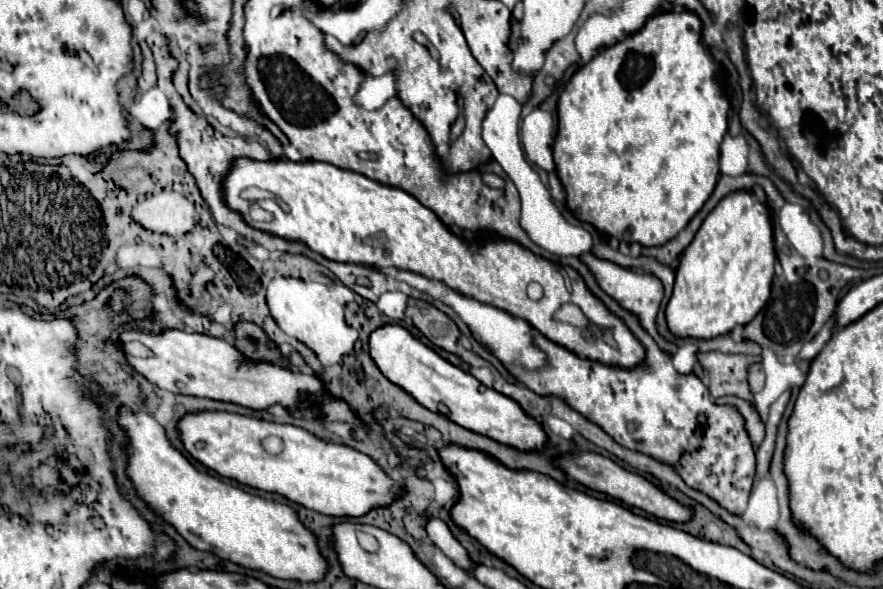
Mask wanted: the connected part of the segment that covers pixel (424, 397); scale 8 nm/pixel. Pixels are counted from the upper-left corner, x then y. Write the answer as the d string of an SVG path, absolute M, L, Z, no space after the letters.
M384 324L382 328L376 328L368 338L368 348L370 358L380 368L380 372L428 410L444 414L452 422L476 434L516 446L518 450L536 450L546 444L546 432L542 426L528 418L528 414L524 414L524 410L520 410L512 398L486 388L472 374L446 362L432 348L414 338L404 326Z

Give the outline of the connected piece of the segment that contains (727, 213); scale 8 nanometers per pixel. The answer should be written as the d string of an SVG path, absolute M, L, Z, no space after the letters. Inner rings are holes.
M728 194L712 214L702 222L688 250L676 268L676 282L672 298L666 306L668 330L678 338L698 338L710 340L720 334L732 332L736 326L746 326L762 310L770 298L770 284L774 276L774 242L772 242L772 222L766 214L766 208L748 194Z

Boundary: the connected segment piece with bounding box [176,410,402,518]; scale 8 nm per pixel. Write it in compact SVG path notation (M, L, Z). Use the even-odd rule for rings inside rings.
M188 412L184 414L178 424L176 424L182 444L184 448L206 468L214 470L216 474L236 480L244 486L256 488L256 490L264 490L264 492L274 492L280 494L284 498L288 498L290 502L296 502L308 510L316 510L320 514L328 514L328 516L362 516L366 514L370 508L376 506L388 506L396 496L402 494L402 484L392 480L390 476L386 476L382 472L382 468L368 458L366 454L344 446L344 444L334 444L334 442L326 442L316 438L314 434L310 434L304 428L292 426L292 424L274 424L274 422L266 422L266 420L258 420L258 418L250 418L250 416L240 416L240 414L230 414L230 412ZM268 436L278 436L284 442L284 452L278 456L272 456L264 450L262 440Z

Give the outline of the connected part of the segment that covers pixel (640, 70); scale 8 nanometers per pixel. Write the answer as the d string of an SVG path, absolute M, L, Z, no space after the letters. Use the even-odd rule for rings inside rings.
M678 10L668 14L656 14L652 16L642 30L628 36L624 42L618 42L610 46L608 50L596 54L588 64L578 68L574 76L568 80L564 92L558 98L558 132L554 138L554 164L556 174L566 190L566 204L572 210L572 214L580 222L592 224L596 230L604 232L606 236L612 236L626 244L642 244L642 246L662 246L668 240L672 240L680 230L688 226L688 222L694 218L696 212L704 206L704 202L710 198L716 182L718 182L718 152L720 142L728 130L728 98L724 94L722 78L718 72L718 66L714 64L712 56L702 46L702 22L696 14Z

